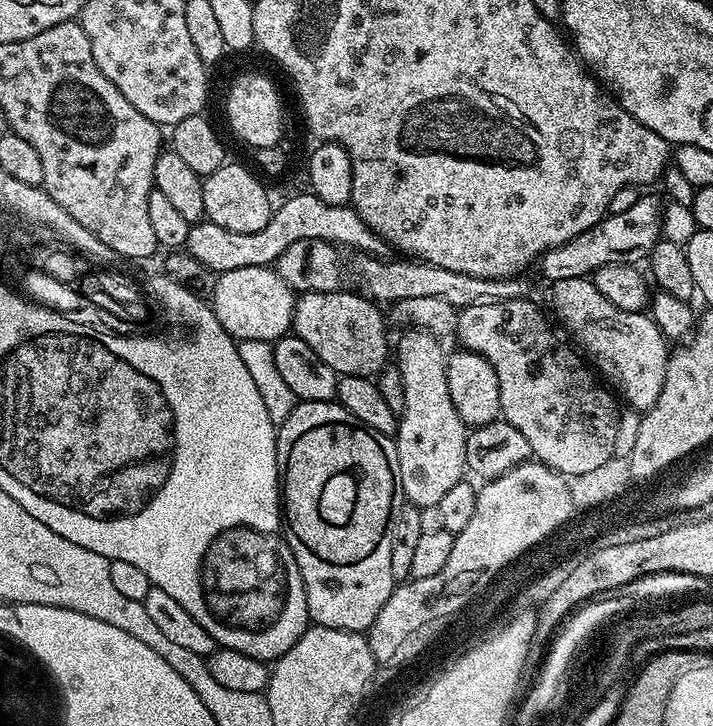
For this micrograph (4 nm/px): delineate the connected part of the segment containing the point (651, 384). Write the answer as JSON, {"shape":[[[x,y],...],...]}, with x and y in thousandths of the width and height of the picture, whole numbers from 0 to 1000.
{"shape":[[[818,380],[773,387],[771,397],[778,439],[791,445],[790,456],[812,475],[835,511],[854,530],[864,529],[868,550],[882,563],[902,570],[914,562],[923,554],[923,543],[928,543],[928,526],[934,526],[940,474],[913,434],[861,421],[856,410],[839,405],[829,384]]]}

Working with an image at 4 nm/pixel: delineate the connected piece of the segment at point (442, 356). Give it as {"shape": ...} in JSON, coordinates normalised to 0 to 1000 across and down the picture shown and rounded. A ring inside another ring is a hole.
{"shape":[[[574,450],[553,474],[553,506],[564,515],[567,563],[558,570],[555,618],[561,678],[571,693],[590,702],[610,701],[620,685],[654,656],[654,603],[658,591],[637,565],[626,528],[628,490],[616,467],[592,452]]]}

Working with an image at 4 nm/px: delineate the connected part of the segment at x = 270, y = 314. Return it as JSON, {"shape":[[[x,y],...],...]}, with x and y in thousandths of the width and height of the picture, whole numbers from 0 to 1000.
{"shape":[[[339,366],[339,372],[310,375],[302,382],[295,417],[306,444],[311,444],[325,467],[374,468],[386,471],[394,463],[405,461],[410,434],[415,426],[417,404],[396,388],[386,368]]]}

